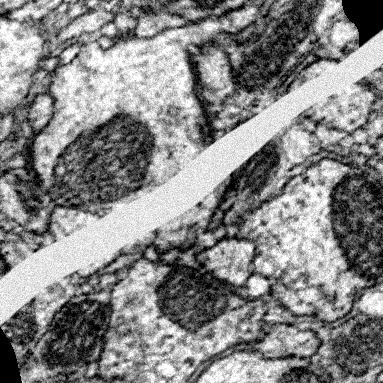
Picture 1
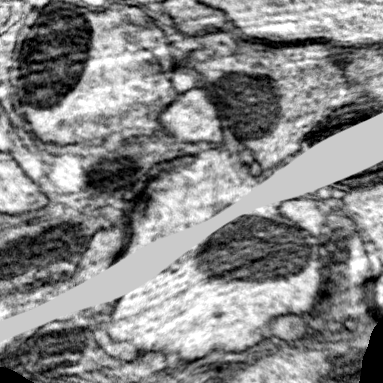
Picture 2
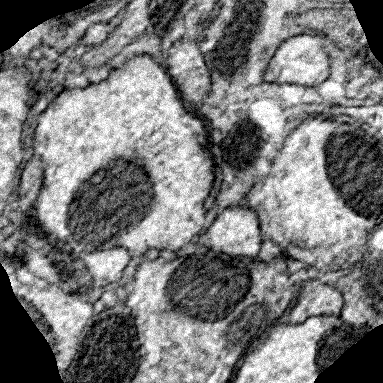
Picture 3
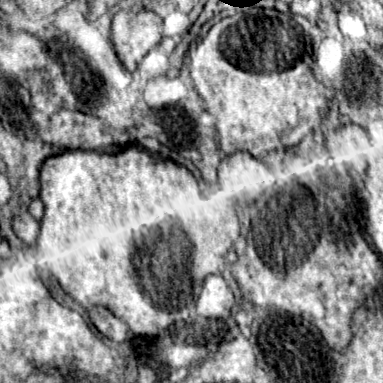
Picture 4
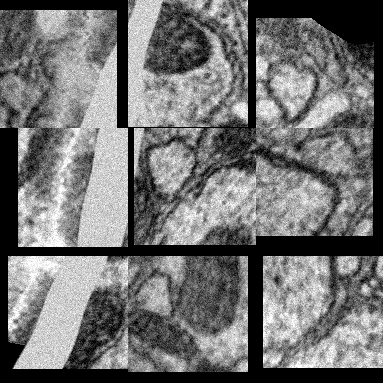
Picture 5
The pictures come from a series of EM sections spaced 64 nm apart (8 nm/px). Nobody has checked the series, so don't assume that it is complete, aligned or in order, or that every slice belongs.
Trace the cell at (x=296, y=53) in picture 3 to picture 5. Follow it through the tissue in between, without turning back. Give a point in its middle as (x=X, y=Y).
(x=293, y=88)

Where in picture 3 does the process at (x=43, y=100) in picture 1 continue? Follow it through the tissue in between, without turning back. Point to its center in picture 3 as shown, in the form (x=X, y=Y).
(x=30, y=184)

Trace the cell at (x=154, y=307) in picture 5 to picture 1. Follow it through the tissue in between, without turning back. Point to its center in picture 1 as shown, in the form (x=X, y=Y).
(x=68, y=227)

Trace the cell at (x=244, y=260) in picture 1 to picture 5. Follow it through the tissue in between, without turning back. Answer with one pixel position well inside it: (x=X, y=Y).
(x=173, y=166)

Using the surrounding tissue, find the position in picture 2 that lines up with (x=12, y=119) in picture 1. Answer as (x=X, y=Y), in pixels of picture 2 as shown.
(x=310, y=349)

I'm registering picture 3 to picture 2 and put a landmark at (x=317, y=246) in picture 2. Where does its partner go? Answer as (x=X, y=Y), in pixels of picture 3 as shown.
(x=72, y=247)

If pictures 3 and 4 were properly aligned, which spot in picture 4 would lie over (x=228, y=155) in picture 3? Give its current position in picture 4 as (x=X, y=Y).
(x=174, y=144)

